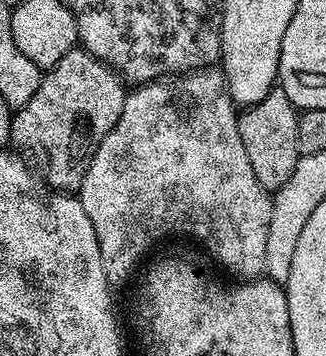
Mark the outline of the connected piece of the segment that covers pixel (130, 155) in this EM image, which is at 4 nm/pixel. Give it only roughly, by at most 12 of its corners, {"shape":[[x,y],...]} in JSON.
{"shape":[[218,67],[132,87],[77,190],[108,284],[188,236],[264,275]]}

